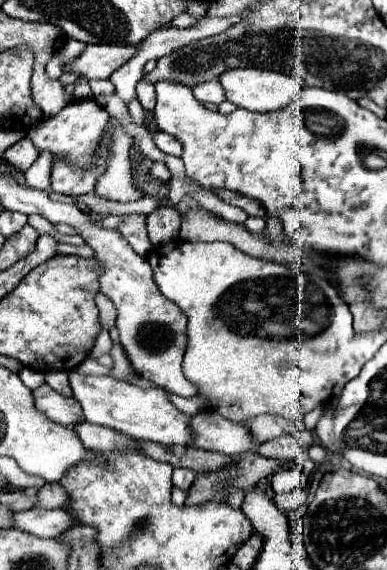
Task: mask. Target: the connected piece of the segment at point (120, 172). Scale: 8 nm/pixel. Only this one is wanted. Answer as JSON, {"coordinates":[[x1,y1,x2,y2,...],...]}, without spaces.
{"coordinates":[[111,119,111,125,113,125,113,143,109,145,109,161,105,173,97,181,95,193,103,199,113,201,137,201,143,197,143,193,133,189,133,179,129,173,131,141,121,131,121,125,115,119]]}

